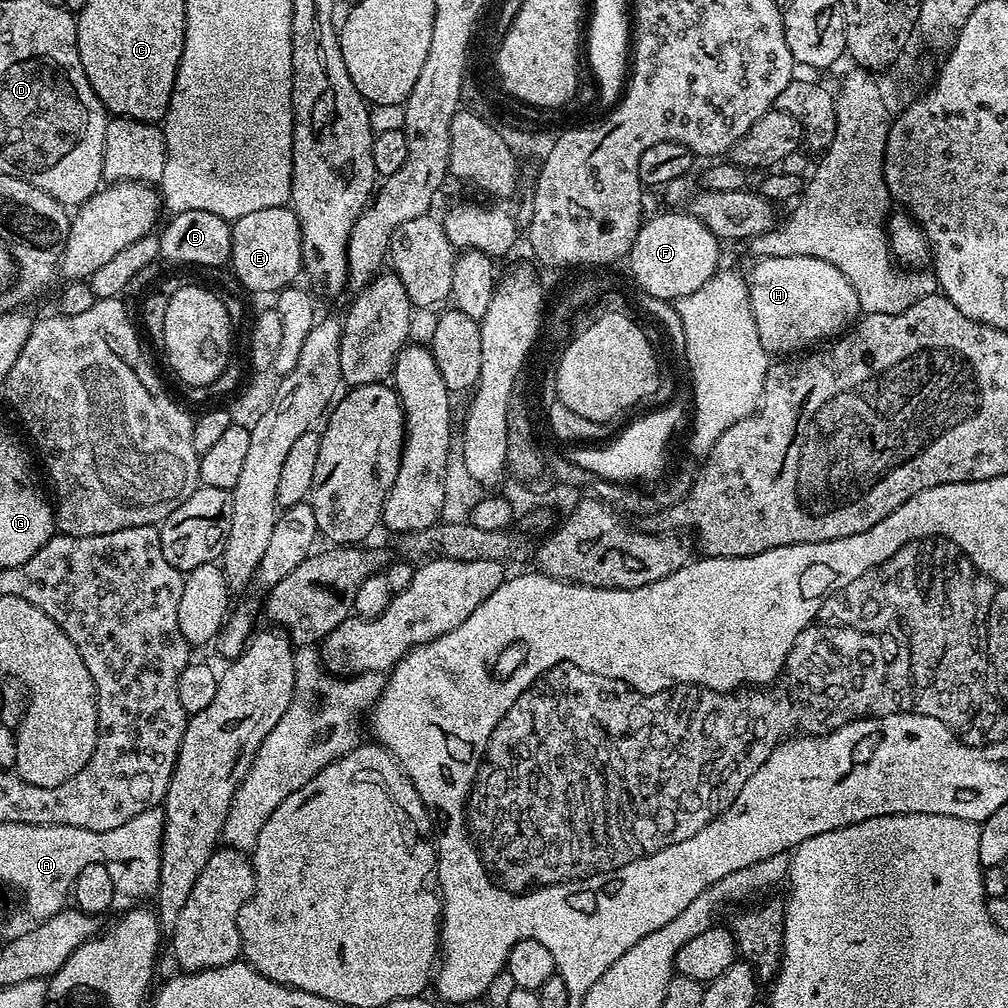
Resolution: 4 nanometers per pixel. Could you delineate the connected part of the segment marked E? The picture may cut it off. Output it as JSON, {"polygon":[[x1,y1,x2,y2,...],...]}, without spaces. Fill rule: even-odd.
{"polygon":[[291,207,254,210,231,221,232,258,230,269,248,292,275,294,289,287,302,272,300,262,300,223]]}

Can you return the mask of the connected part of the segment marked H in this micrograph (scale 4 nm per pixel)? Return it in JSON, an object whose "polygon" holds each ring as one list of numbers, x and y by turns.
{"polygon":[[766,256,755,262,757,264,753,266,752,273,747,273,746,276,748,301,752,307,754,322,758,326,758,338,769,354,776,354,776,352,796,354,809,346,819,345,843,333,861,315,858,294,854,294,854,286,846,282,838,266,830,266,828,262,822,262,822,258,809,256,791,256,790,258]]}

